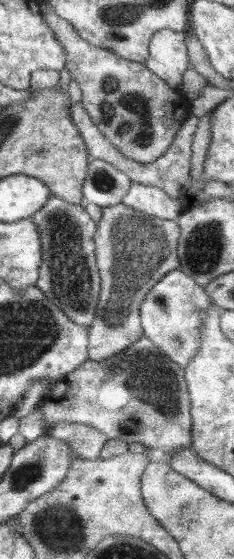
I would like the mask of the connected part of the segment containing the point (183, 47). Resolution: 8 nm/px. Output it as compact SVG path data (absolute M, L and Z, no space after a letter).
M162 29L149 42L149 57L145 65L170 88L181 89L182 74L191 68L187 51L187 32Z

